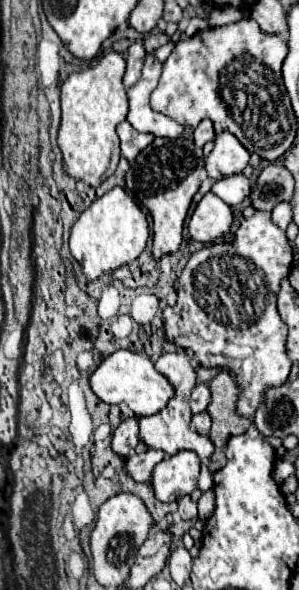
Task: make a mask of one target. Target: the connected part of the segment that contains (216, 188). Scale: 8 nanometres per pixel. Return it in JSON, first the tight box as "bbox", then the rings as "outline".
{"bbox":[211,175,251,205],"outline":[[[231,175],[231,177],[223,177],[219,181],[213,183],[211,193],[215,193],[217,197],[221,197],[227,205],[239,205],[251,191],[251,183],[245,175]]]}

